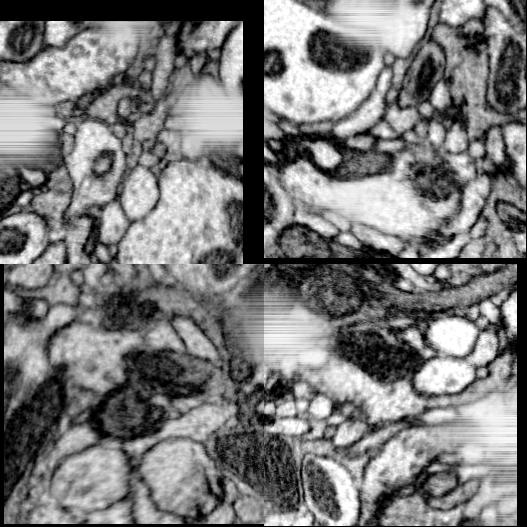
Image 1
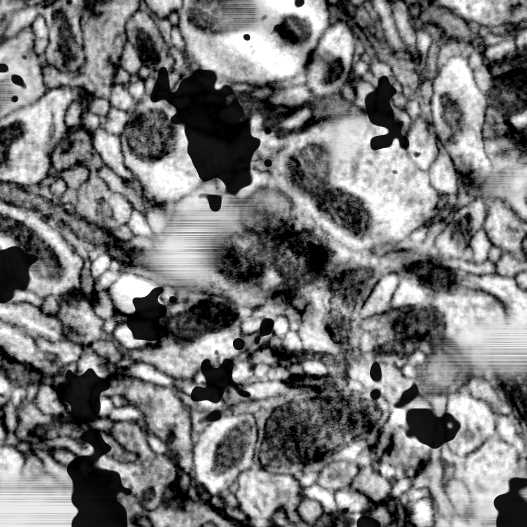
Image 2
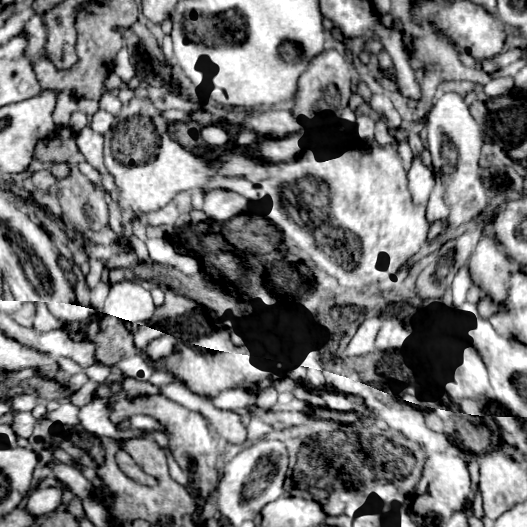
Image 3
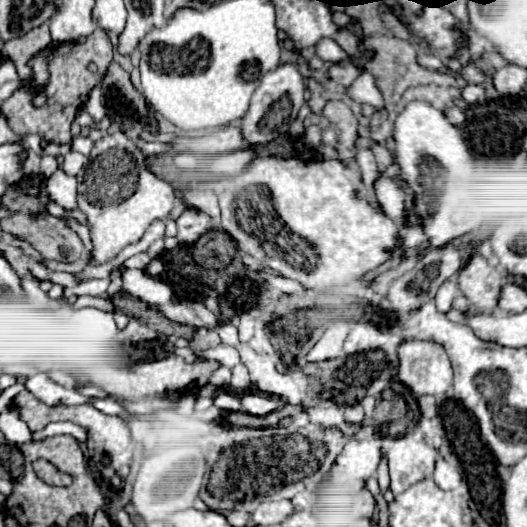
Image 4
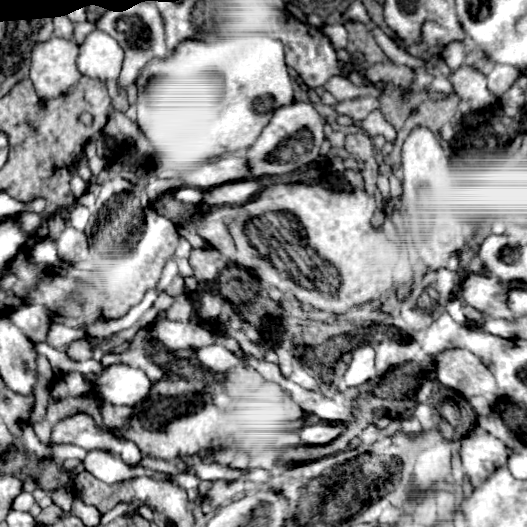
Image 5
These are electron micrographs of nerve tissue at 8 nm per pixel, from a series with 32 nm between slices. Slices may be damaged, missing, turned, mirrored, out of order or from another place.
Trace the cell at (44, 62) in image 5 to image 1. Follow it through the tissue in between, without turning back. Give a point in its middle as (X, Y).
(462, 3)

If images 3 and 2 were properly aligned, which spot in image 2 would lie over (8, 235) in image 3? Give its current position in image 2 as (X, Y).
(19, 235)

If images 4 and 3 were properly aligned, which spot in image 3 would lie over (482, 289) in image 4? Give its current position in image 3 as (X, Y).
(493, 280)

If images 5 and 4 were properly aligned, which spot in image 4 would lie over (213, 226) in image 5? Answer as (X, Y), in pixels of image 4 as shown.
(207, 195)

